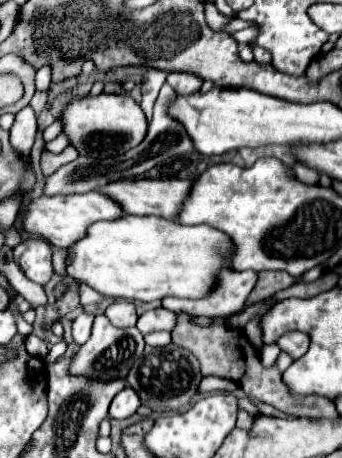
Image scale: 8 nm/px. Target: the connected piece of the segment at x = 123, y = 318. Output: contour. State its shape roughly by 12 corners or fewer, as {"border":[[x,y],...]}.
{"border":[[114,301],[106,317],[114,327],[132,327],[138,319],[130,301]]}

